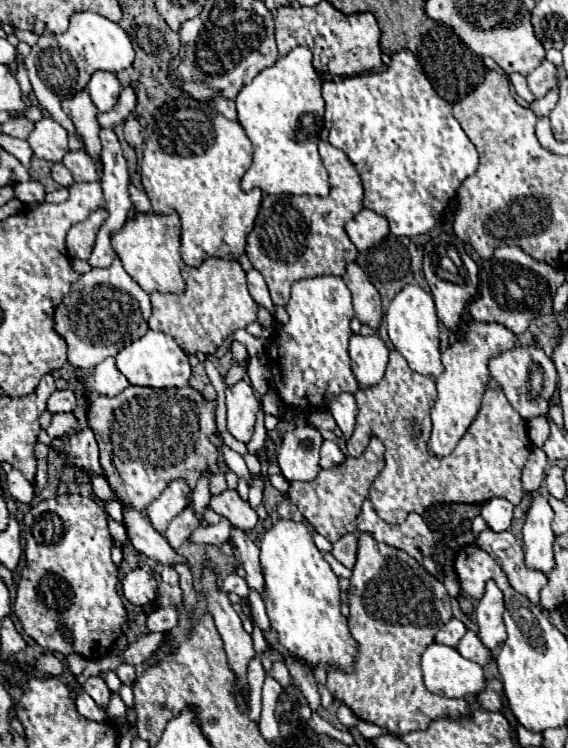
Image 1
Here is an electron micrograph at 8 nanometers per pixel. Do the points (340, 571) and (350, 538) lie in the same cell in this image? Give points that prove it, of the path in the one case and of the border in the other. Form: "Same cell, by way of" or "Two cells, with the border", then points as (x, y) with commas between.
Two cells, with the border (331, 553), (333, 554), (333, 557), (337, 559), (337, 561), (343, 563), (343, 565), (345, 565), (347, 569), (352, 570)

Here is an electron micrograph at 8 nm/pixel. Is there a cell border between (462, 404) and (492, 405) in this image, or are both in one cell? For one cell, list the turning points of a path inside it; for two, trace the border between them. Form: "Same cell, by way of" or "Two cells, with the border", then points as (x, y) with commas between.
Two cells, with the border (446, 456), (453, 452), (453, 449), (463, 438), (471, 423), (476, 419), (482, 405), (483, 395), (488, 388)

